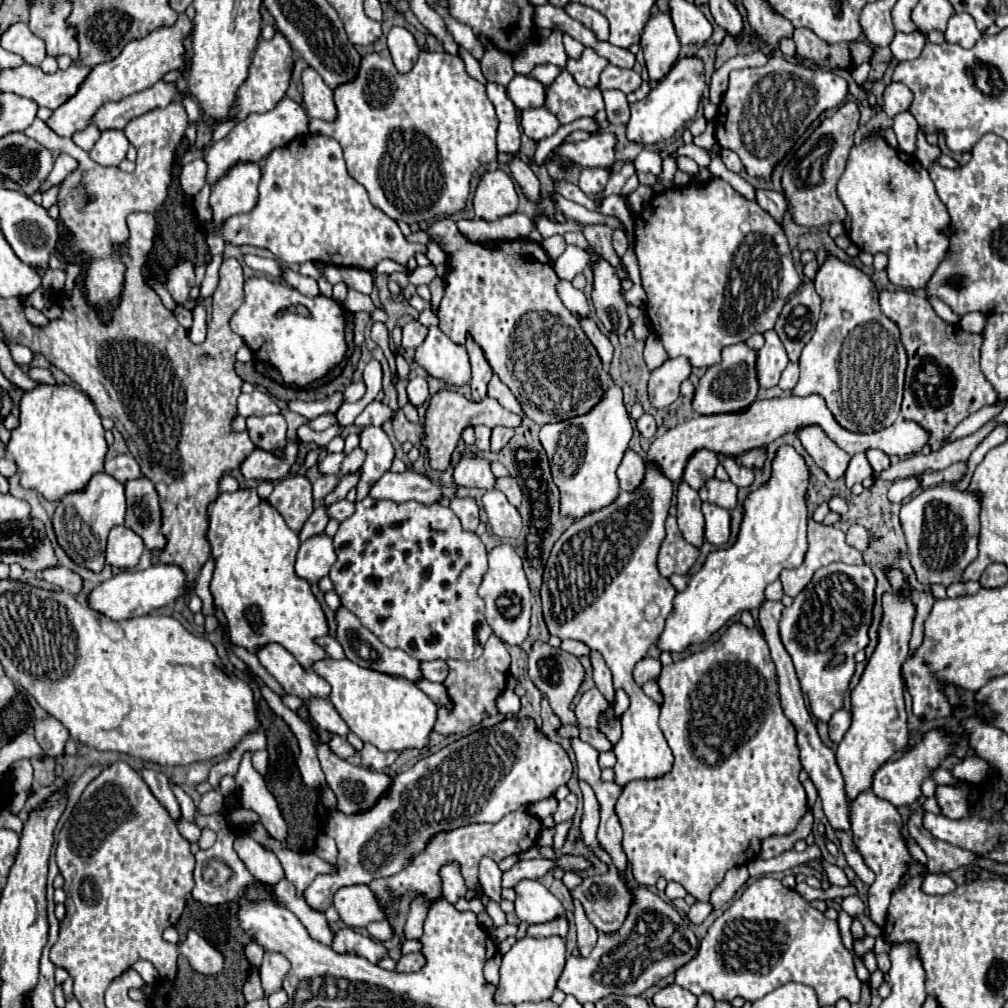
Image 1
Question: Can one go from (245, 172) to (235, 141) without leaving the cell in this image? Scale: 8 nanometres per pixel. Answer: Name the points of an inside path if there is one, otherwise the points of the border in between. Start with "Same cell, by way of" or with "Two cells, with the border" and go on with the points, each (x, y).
Two cells, with the border (215, 221), (212, 209), (210, 208), (210, 194), (212, 193), (213, 185), (234, 164), (241, 161), (259, 162)

